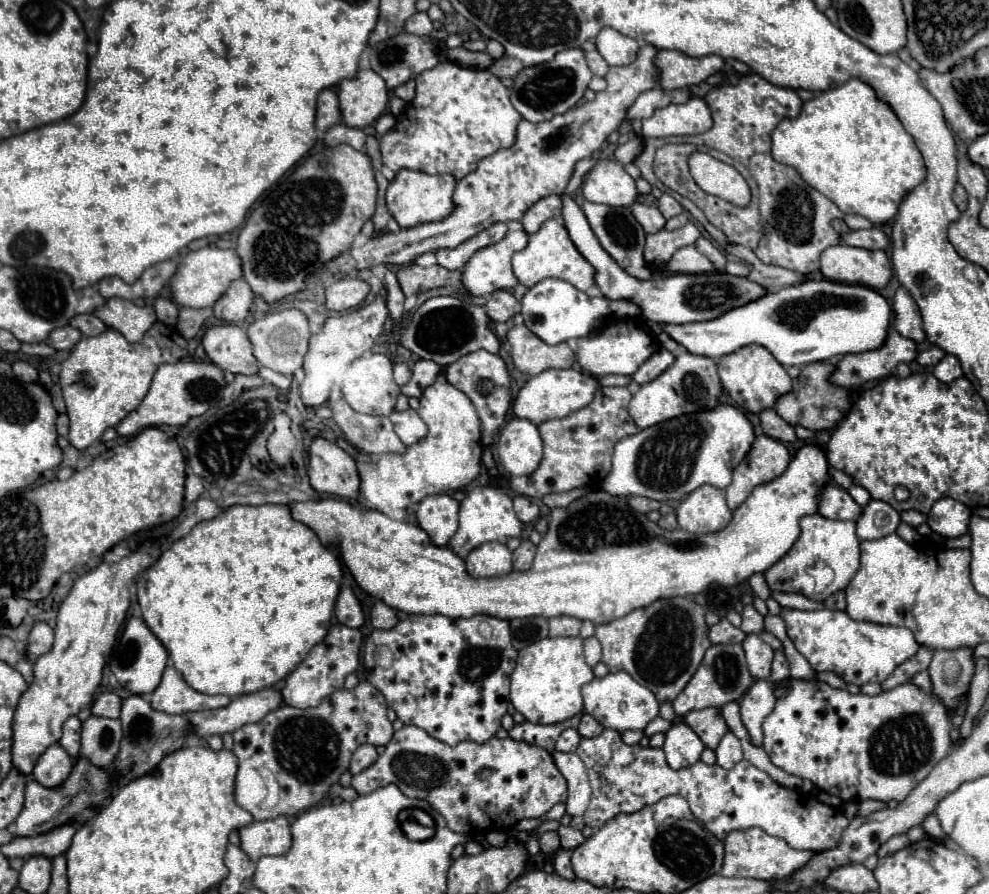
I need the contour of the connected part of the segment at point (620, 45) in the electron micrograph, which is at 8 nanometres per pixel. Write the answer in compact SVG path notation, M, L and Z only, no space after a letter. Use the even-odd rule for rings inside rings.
M605 27L597 35L595 45L597 45L597 51L601 53L601 57L609 65L631 65L641 47L635 39L619 33L617 29L611 29L611 27Z

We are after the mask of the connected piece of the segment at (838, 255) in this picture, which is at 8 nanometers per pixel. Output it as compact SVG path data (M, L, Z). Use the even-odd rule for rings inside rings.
M835 245L821 253L821 273L829 281L883 289L891 279L891 261L885 251Z

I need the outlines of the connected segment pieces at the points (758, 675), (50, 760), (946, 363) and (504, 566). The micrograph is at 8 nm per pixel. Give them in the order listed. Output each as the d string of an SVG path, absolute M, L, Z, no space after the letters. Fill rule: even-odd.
M755 633L745 637L743 649L745 649L749 673L753 675L753 679L767 679L771 673L771 661L775 655L773 649Z
M55 743L39 757L33 769L33 779L45 787L55 787L67 779L71 767L73 767L71 755L59 743Z
M945 355L943 361L939 361L939 365L935 365L933 375L935 375L939 381L943 381L943 383L951 383L951 381L963 377L959 359L957 359L955 355Z
M483 543L481 547L473 549L465 563L471 577L495 577L495 575L507 575L513 569L511 551L503 543Z

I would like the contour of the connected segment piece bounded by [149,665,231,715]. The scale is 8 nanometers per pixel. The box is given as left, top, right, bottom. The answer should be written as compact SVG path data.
M169 665L163 673L163 681L151 693L149 701L151 701L151 707L157 711L185 715L191 711L225 707L227 703L231 703L231 697L225 697L225 695L213 695L211 697L211 695L205 695L205 693L191 689L183 681L179 671L173 665Z

